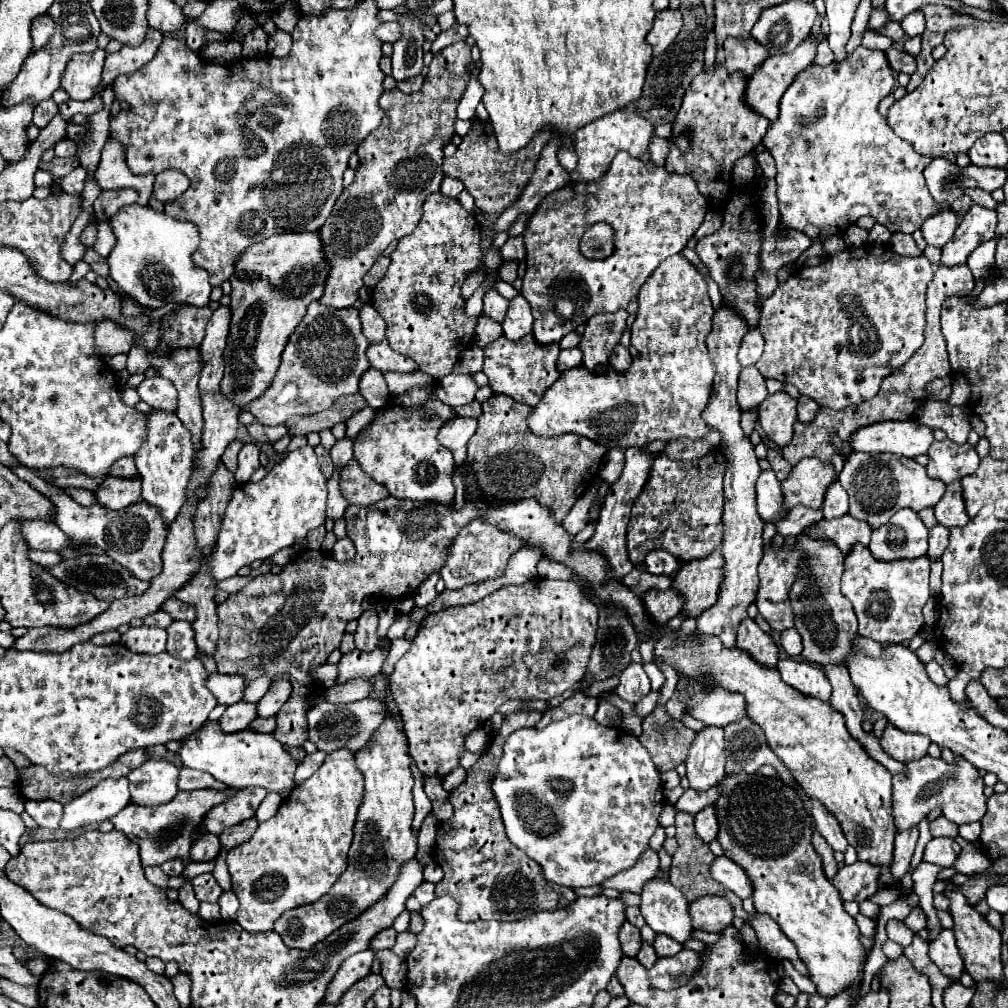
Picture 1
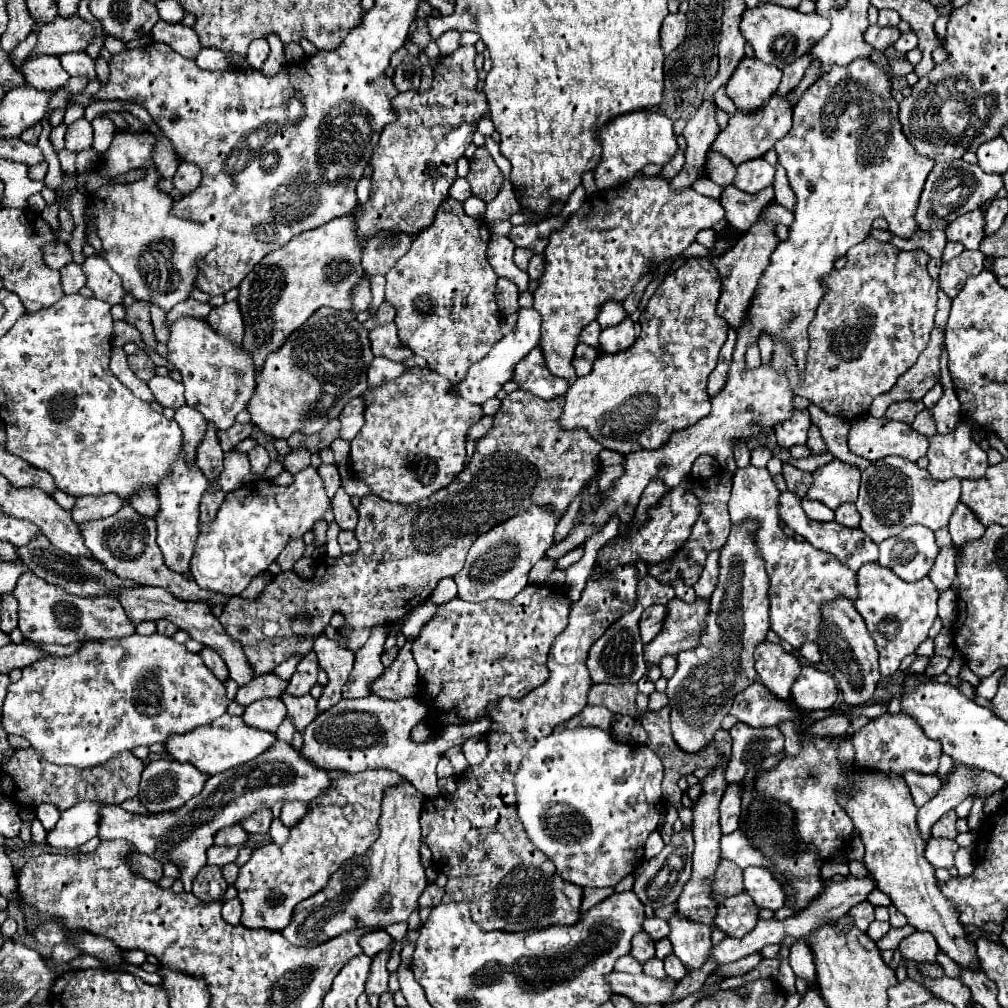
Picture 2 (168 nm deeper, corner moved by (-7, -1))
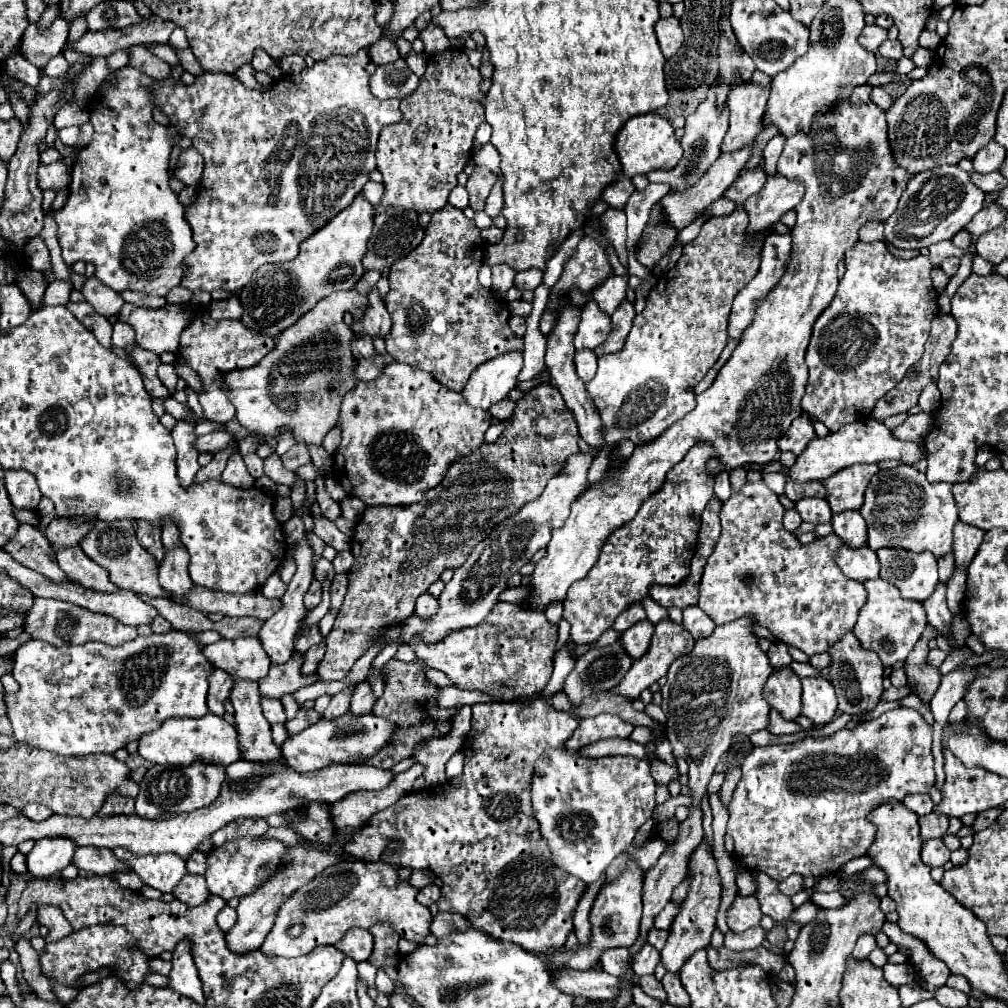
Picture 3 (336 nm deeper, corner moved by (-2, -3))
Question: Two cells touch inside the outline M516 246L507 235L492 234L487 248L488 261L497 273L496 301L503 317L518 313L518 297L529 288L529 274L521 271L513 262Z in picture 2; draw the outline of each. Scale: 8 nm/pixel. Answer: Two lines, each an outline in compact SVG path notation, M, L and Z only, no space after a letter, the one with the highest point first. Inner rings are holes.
M492 234L487 248L488 261L491 268L498 276L513 277L520 293L529 288L529 274L521 271L513 262L514 249L516 246L509 240L507 235Z
M498 276L496 283L496 301L503 317L509 313L518 313L520 306L518 305L518 297L520 292L515 285L513 277Z

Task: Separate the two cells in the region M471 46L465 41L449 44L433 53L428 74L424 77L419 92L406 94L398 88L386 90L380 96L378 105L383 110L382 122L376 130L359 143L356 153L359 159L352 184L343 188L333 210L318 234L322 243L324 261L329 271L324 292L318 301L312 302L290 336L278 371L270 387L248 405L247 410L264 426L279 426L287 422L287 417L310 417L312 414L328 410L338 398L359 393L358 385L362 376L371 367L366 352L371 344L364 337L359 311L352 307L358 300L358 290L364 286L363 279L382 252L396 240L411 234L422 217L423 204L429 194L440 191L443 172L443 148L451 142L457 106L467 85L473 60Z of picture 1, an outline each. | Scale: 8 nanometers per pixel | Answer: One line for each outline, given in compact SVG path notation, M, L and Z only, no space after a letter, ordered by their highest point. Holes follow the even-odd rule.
M465 41L449 44L442 50L433 53L428 74L424 77L422 89L419 92L406 94L398 88L386 90L380 96L378 105L383 110L382 122L376 130L368 134L359 143L356 153L359 159L355 169L352 184L343 188L342 194L336 200L333 210L318 234L322 243L324 261L328 263L329 271L320 305L331 308L350 308L358 300L358 290L364 286L363 279L372 268L382 252L396 240L411 234L422 217L423 204L429 194L440 191L443 172L443 148L451 142L454 133L454 120L457 119L457 106L467 85L473 60L471 46Z
M312 302L302 319L290 336L278 371L270 383L270 387L248 405L247 410L264 426L279 426L287 422L287 417L310 417L312 414L328 410L338 398L359 393L358 385L362 376L371 367L366 352L371 342L364 337L359 311L356 308L331 308Z

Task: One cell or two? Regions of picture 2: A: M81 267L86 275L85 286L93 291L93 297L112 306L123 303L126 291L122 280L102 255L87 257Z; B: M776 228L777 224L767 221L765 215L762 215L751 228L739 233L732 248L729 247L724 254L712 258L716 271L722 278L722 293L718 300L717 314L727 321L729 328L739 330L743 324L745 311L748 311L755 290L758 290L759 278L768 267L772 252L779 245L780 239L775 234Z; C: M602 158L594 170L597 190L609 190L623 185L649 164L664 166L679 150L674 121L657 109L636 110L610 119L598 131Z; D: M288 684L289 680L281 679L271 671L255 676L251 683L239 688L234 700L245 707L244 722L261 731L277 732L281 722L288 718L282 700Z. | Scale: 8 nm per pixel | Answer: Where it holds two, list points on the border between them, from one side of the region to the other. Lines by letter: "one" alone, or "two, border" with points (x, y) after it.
A: one
B: one
C: one
D: two, border (281, 698), (263, 697), (254, 700), (245, 708)

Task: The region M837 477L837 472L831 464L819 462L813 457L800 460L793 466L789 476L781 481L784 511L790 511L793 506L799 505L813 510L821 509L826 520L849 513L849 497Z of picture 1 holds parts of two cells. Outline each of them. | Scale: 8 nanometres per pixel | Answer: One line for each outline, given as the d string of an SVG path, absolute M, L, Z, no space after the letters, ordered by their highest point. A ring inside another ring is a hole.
M806 457L797 462L784 481L781 481L784 511L793 506L821 509L828 486L837 479L831 464Z
M837 479L832 482L831 486L828 486L821 510L826 520L832 520L832 518L838 518L849 513L848 494Z

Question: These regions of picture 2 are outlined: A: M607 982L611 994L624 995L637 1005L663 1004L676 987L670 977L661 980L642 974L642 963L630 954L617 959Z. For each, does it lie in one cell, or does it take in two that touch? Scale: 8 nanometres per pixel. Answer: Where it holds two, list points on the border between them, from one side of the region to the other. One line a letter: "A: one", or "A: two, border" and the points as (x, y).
A: two, border (613, 970), (630, 974), (641, 974)

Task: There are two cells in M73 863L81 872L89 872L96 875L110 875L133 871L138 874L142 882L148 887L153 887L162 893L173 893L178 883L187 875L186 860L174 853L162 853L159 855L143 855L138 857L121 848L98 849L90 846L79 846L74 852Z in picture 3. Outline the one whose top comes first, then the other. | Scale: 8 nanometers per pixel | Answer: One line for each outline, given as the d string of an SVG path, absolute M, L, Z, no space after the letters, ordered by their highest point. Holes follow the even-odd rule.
M79 846L74 852L73 863L81 872L110 875L133 871L125 861L120 861L113 849Z
M121 848L113 849L113 853L120 861L125 861L148 887L162 893L173 893L188 873L186 860L174 853L138 857Z

